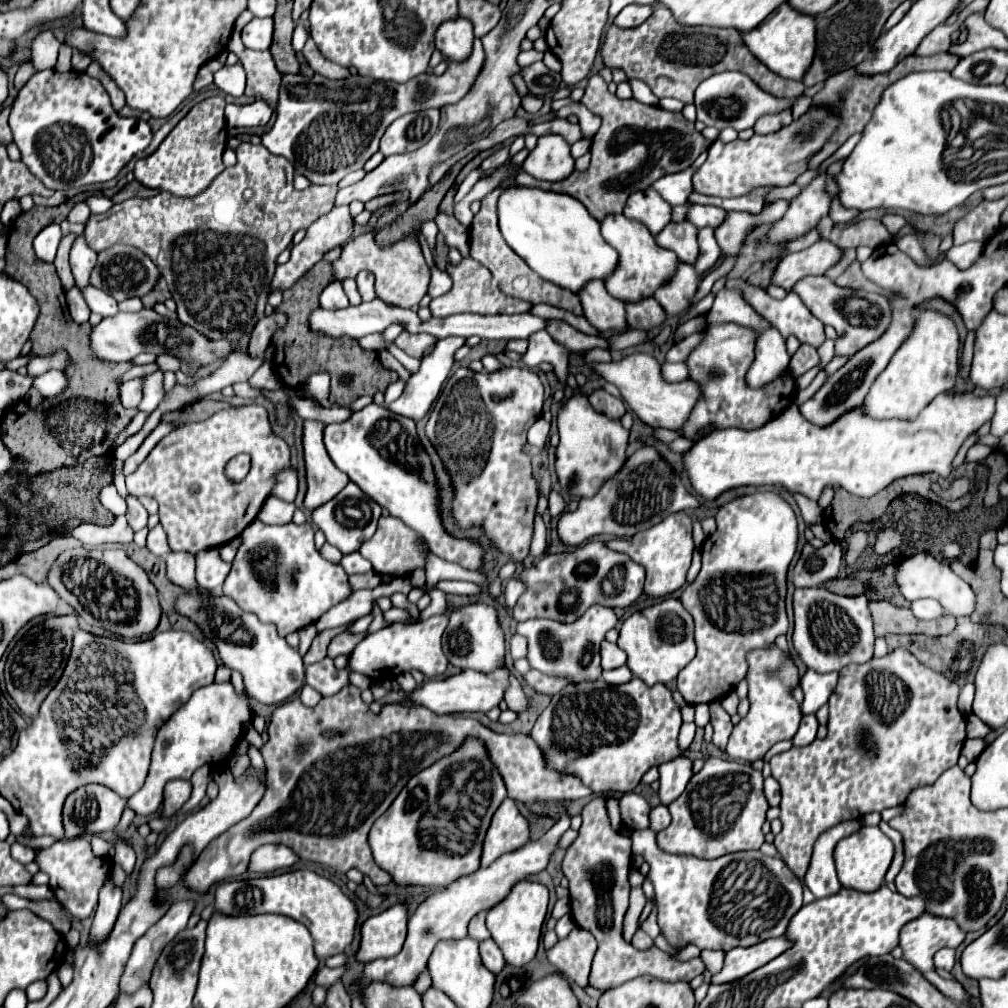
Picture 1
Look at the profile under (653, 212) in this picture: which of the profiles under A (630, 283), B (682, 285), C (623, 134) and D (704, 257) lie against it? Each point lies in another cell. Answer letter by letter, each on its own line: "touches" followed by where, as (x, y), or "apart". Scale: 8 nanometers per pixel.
A: touches (640, 221)
B: apart
C: touches (631, 193)
D: apart

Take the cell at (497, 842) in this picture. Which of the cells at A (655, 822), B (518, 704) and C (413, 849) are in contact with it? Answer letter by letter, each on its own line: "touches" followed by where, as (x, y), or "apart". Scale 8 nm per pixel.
A: apart
B: apart
C: touches (487, 829)

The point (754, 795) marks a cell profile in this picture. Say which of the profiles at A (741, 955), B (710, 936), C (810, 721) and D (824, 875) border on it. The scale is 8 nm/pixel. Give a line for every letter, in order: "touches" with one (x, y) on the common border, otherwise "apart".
A: apart
B: touches (698, 856)
C: apart
D: apart

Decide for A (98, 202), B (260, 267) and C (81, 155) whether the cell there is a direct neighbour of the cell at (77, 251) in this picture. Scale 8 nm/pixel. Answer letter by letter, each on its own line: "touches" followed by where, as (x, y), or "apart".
A: apart
B: touches (88, 244)
C: apart

